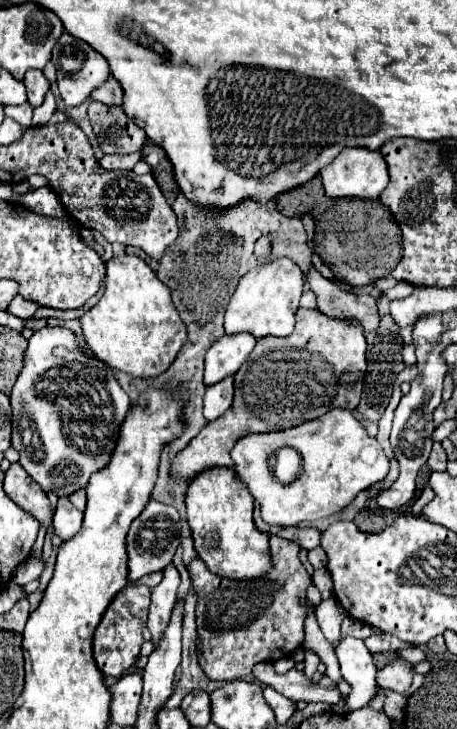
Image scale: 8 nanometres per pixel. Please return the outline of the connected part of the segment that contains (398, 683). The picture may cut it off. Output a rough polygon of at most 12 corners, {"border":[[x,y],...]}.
{"border":[[404,657],[378,669],[376,683],[396,693],[412,685],[414,667]]}

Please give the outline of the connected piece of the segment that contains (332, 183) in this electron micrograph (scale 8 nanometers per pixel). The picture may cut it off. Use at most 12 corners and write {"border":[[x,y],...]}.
{"border":[[352,147],[328,163],[328,197],[378,199],[388,185],[380,151]]}

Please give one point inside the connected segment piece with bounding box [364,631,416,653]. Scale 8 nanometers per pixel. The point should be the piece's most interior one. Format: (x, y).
(381, 642)

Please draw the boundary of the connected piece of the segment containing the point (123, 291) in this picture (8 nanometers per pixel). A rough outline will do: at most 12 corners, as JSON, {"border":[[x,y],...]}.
{"border":[[134,255],[106,263],[88,349],[158,377],[188,339],[168,287]]}

